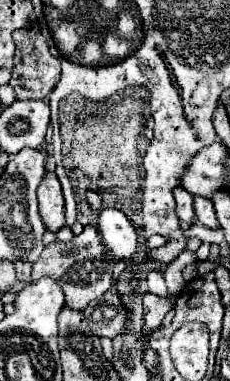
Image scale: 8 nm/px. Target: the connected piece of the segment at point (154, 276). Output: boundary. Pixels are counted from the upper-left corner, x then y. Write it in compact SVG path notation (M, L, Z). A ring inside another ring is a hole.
M150 269L146 271L146 285L148 285L148 291L158 295L158 297L166 297L168 295L168 289L166 289L166 283L162 279L162 273L158 269Z

